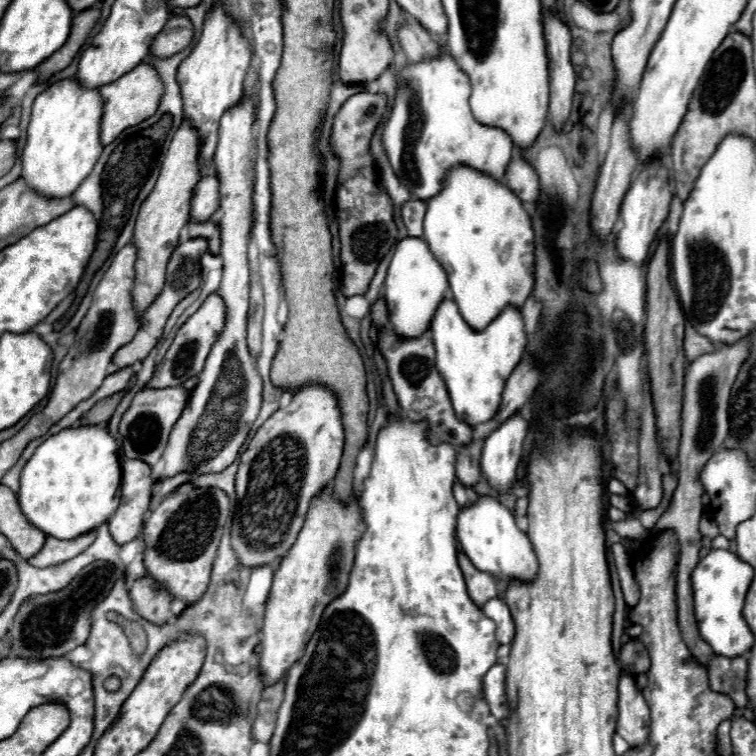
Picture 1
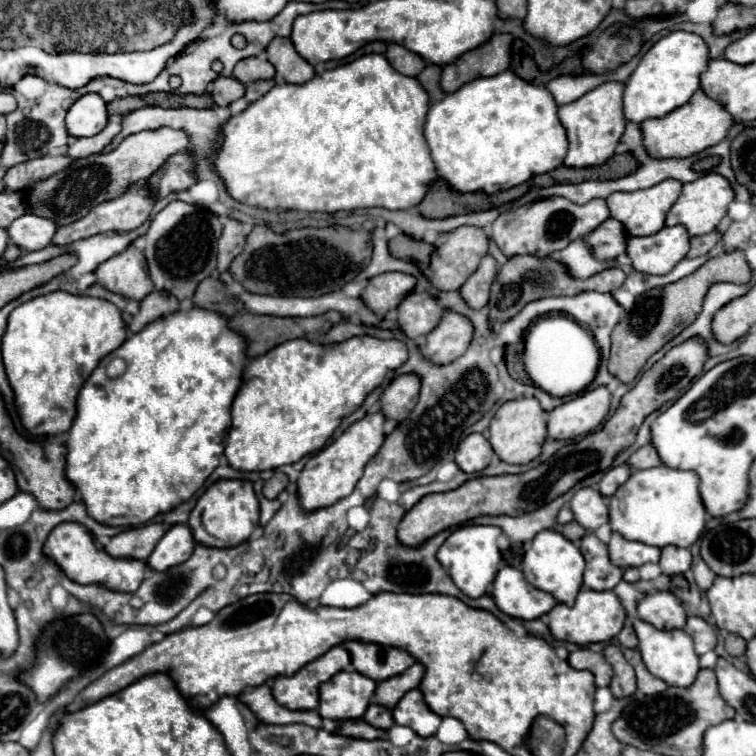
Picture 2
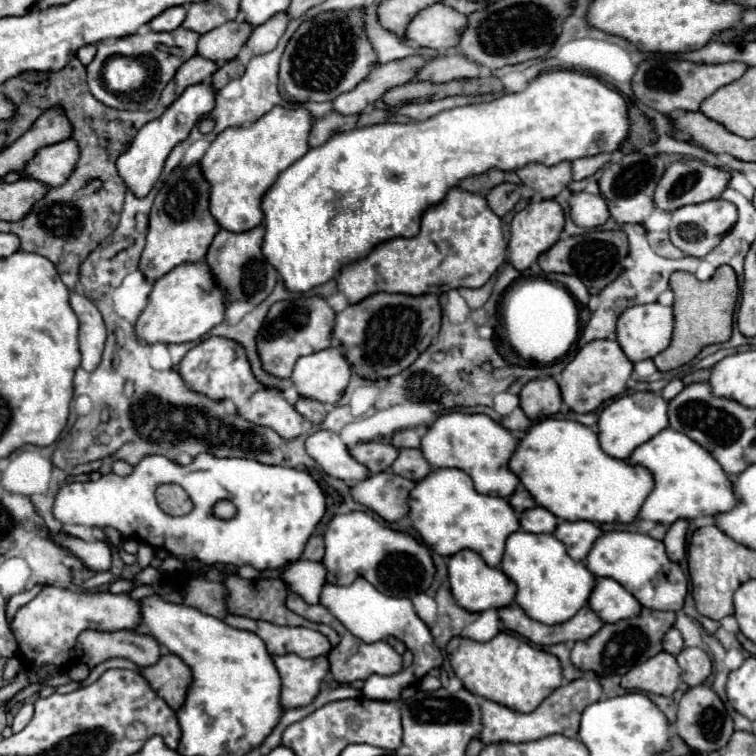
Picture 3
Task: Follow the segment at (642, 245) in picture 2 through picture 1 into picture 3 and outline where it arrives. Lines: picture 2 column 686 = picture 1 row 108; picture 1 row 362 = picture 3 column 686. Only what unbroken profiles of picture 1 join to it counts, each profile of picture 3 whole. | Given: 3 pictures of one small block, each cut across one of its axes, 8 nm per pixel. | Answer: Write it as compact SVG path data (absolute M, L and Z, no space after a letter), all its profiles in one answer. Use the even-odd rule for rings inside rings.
M716 198L716 200L706 200L700 204L688 204L682 208L676 208L670 214L670 240L676 248L680 248L686 256L706 256L712 248L720 244L720 238L736 224L736 206L728 200Z

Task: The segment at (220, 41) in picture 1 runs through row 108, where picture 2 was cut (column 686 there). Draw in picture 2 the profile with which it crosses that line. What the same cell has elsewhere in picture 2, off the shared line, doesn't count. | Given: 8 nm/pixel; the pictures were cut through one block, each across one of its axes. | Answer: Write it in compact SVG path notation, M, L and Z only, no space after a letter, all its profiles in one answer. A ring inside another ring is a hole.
M706 174L694 182L684 184L682 194L678 196L678 200L674 202L674 206L668 212L666 218L666 226L676 226L676 224L684 224L690 232L690 236L700 236L700 234L708 234L714 232L718 222L726 216L728 212L728 204L734 200L734 190L728 182L728 178L720 176L720 174Z

